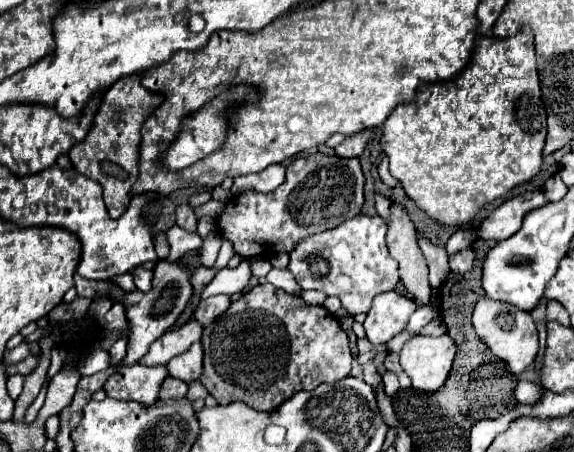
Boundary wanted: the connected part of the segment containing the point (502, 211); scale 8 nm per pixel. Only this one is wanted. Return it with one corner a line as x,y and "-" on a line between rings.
536,190
536,192
528,192
516,198
510,198
506,202
502,202
482,224
478,230
478,238
480,240
506,240
512,234
516,234
520,230
522,218
536,208
542,208
544,204
548,204
546,196

